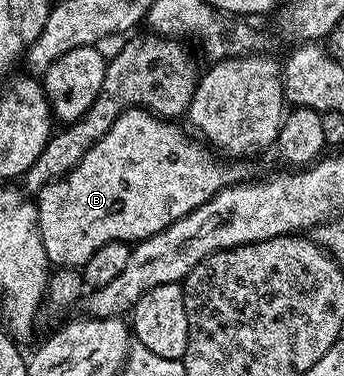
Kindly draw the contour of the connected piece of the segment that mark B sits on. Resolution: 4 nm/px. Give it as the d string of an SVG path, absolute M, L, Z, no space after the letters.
M129 108L123 114L119 114L119 118L115 118L111 130L107 130L107 134L103 134L103 138L99 138L99 142L95 142L95 146L91 146L91 150L87 150L87 154L83 154L83 158L69 173L60 176L58 180L52 180L47 186L43 186L40 192L36 193L35 203L39 218L39 234L43 238L43 250L47 250L50 265L80 269L87 262L87 258L91 258L91 254L95 254L95 250L99 250L99 246L107 246L107 242L119 242L120 240L136 242L151 238L155 234L159 234L159 230L167 230L167 226L171 226L171 222L175 222L186 216L191 210L203 206L203 202L210 200L222 188L250 179L249 168L245 165L248 163L225 162L229 164L220 164L216 160L218 157L200 139L192 138L193 140L189 140L190 133L184 127L181 129L177 124L180 123L169 118L154 116L152 112L146 112L144 108Z

